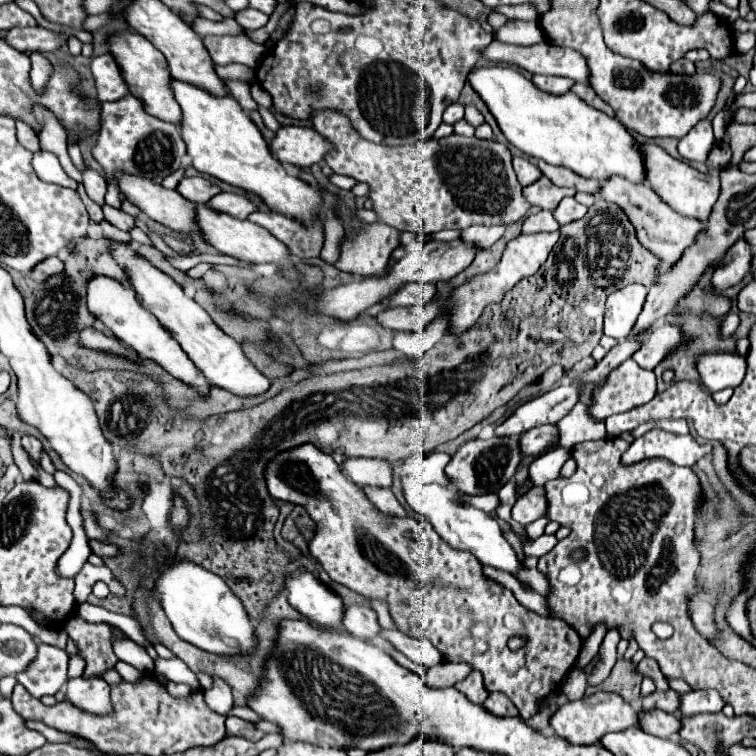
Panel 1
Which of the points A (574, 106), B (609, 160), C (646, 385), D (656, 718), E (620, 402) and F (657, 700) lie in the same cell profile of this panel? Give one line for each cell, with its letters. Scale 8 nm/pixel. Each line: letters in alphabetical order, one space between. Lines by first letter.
A B
C E
D
F

